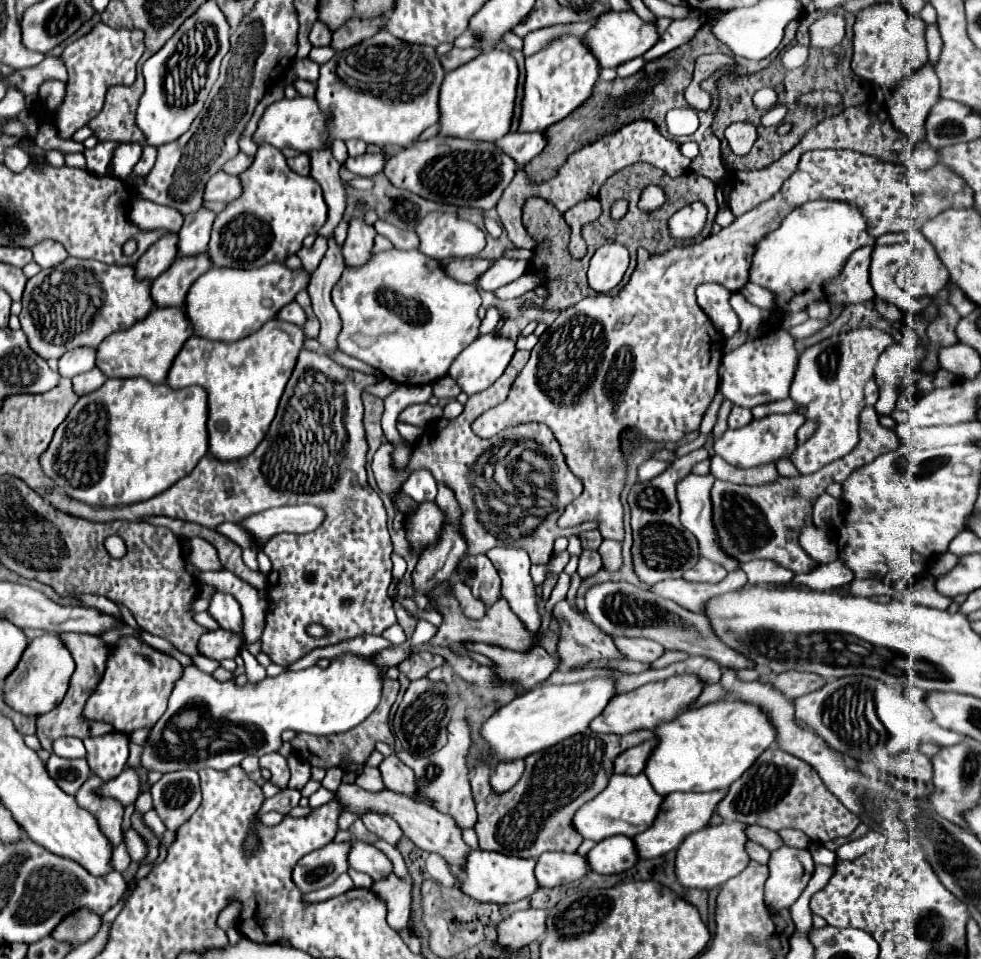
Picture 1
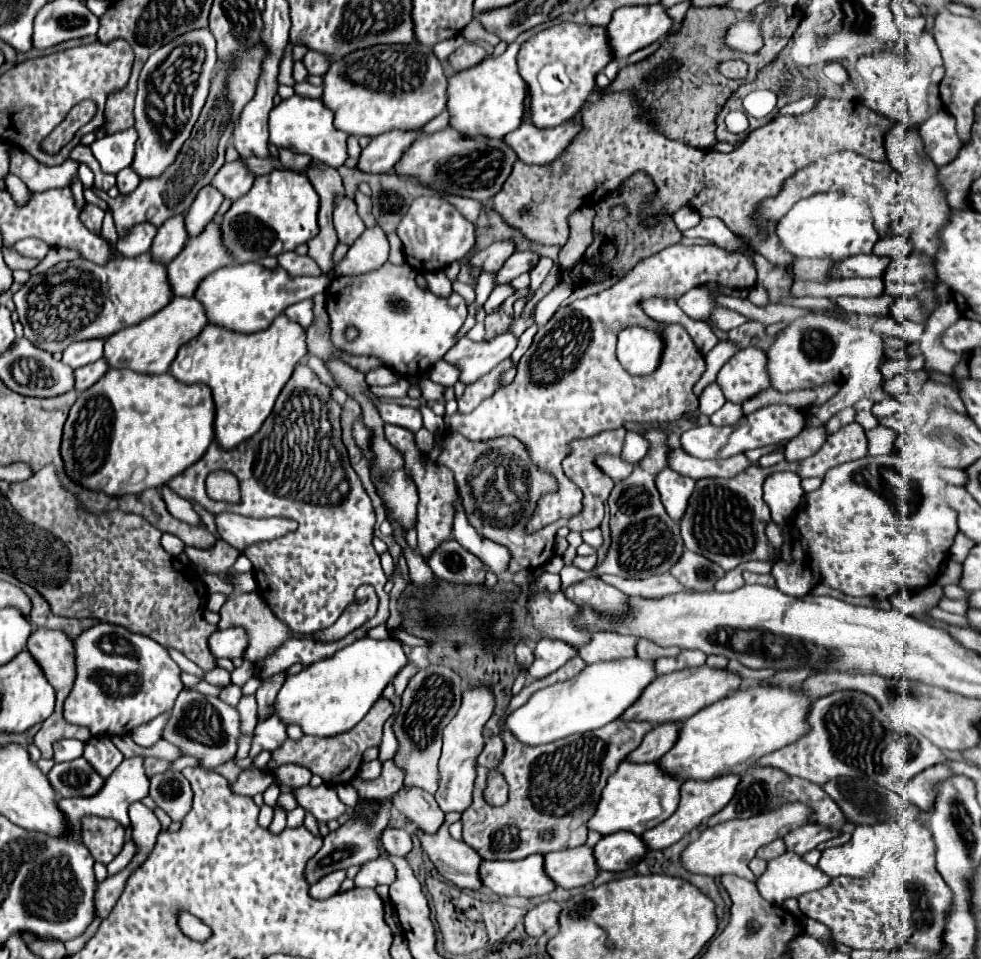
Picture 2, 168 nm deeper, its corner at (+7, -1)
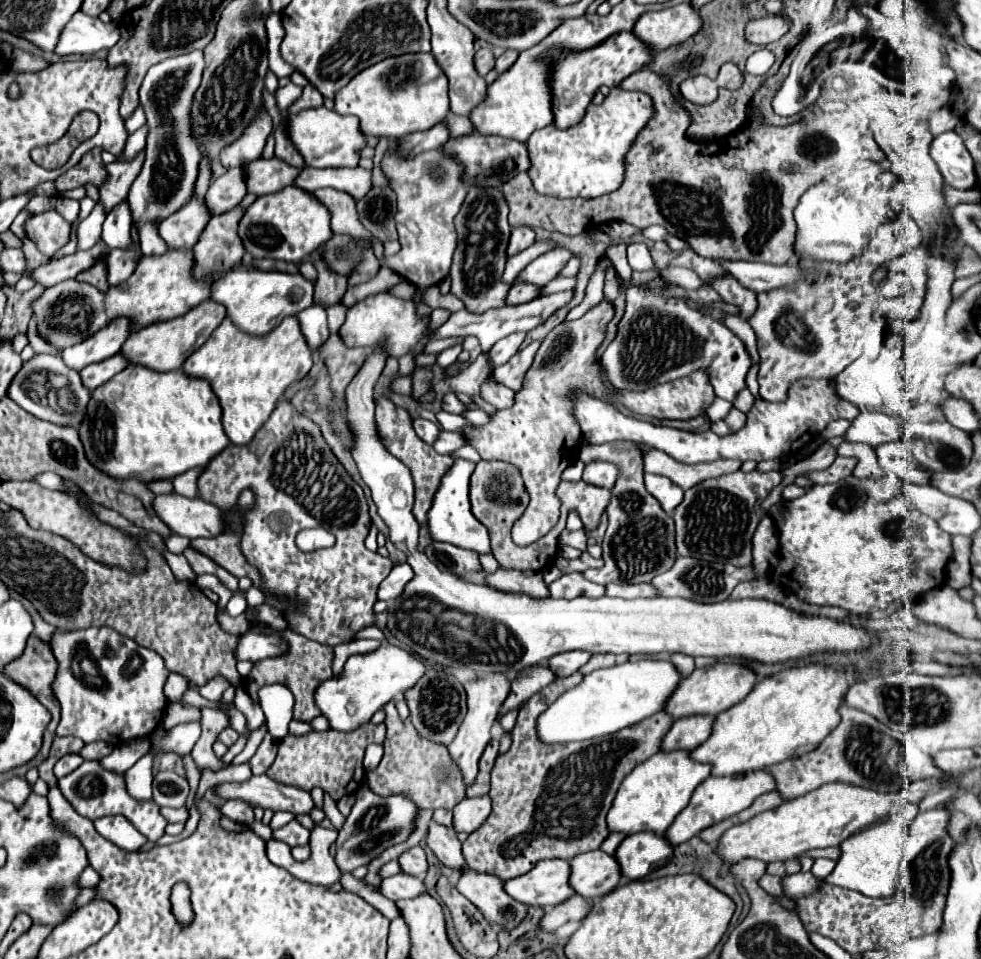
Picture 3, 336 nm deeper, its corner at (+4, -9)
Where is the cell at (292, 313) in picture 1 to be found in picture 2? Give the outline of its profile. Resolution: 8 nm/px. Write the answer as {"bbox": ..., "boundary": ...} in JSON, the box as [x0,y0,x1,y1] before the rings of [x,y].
{"bbox":[284,299,314,329],"boundary":[[[306,299],[306,301],[300,301],[300,303],[290,305],[284,313],[286,313],[292,321],[296,321],[296,323],[300,323],[304,329],[308,329],[308,327],[312,325],[312,319],[314,319],[312,307],[314,307],[314,301],[312,301],[312,299]]]}

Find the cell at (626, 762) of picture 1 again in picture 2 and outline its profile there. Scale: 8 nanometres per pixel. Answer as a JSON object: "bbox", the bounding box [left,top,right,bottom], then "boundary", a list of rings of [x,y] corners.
{"bbox":[626,723,680,763],"boundary":[[[664,723],[664,725],[656,725],[642,741],[642,745],[630,753],[626,759],[634,761],[634,763],[650,763],[650,761],[658,761],[662,755],[666,755],[674,743],[678,741],[678,733],[680,733],[680,723]]]}

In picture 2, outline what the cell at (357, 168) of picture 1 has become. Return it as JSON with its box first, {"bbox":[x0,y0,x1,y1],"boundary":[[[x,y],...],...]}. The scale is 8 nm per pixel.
{"bbox":[358,131,422,173],"boundary":[[[390,131],[372,139],[372,143],[362,149],[358,169],[364,173],[386,173],[390,171],[404,151],[422,135],[422,131]]]}

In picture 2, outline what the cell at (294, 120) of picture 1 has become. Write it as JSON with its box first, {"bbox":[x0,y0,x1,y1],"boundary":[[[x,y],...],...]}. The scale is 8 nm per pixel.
{"bbox":[270,95,348,167],"boundary":[[[294,95],[270,111],[270,143],[276,147],[286,147],[294,153],[306,153],[316,161],[330,167],[342,167],[348,159],[348,135],[334,127],[334,111],[326,109],[320,99],[306,99]]]}

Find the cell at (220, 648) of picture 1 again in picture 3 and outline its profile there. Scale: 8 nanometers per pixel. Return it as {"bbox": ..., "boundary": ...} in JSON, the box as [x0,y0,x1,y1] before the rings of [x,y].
{"bbox":[235,631,287,661],"boundary":[[[249,631],[239,637],[239,643],[235,647],[237,661],[259,661],[265,657],[281,655],[287,649],[285,641],[277,635],[265,635],[259,631]]]}

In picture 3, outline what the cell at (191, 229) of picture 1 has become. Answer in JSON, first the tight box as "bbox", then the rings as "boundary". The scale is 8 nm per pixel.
{"bbox":[203,167,247,215],"boundary":[[[235,167],[211,183],[203,203],[211,215],[221,215],[221,213],[233,209],[245,197],[245,193],[247,193],[247,189],[245,189],[243,169]]]}

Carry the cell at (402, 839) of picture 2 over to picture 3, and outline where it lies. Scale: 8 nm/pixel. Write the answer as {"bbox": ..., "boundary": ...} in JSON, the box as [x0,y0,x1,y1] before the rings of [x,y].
{"bbox":[399,847,427,877],"boundary":[[[411,847],[407,849],[405,853],[399,855],[399,865],[401,865],[401,871],[407,873],[407,875],[415,875],[415,877],[423,877],[425,871],[427,871],[427,859],[425,859],[425,853],[421,847]]]}

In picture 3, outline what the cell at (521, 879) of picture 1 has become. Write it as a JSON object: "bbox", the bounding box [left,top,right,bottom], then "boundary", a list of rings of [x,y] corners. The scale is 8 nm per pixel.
{"bbox":[503,859,573,907],"boundary":[[[549,859],[549,861],[539,861],[523,877],[513,877],[509,881],[503,881],[503,889],[509,897],[513,897],[519,903],[549,907],[563,903],[573,895],[567,877],[569,877],[569,863],[561,859]]]}

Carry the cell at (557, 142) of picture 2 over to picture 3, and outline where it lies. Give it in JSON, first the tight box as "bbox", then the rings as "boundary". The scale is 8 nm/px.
{"bbox":[527,89,653,197],"boundary":[[[611,89],[611,93],[605,97],[601,105],[591,103],[585,117],[581,119],[579,125],[569,127],[569,129],[557,129],[553,125],[543,127],[535,131],[527,139],[527,149],[529,149],[529,177],[533,181],[533,187],[541,195],[551,195],[551,197],[599,197],[605,193],[615,191],[621,185],[621,175],[623,175],[623,157],[629,151],[629,145],[633,143],[635,135],[645,127],[653,113],[651,99],[645,93],[639,91],[623,91],[623,89]]]}

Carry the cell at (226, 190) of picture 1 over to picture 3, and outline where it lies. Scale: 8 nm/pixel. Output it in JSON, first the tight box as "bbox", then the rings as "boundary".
{"bbox":[243,157,299,197],"boundary":[[[277,157],[251,161],[245,165],[243,171],[245,171],[247,193],[253,193],[257,197],[275,193],[287,185],[293,185],[293,179],[299,173],[299,169],[285,165],[285,161],[281,161]]]}

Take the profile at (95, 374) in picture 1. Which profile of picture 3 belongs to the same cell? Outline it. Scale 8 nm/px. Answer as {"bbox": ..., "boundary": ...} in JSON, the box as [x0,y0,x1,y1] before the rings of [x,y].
{"bbox":[81,357,127,391],"boundary":[[[111,357],[109,361],[101,361],[97,365],[89,365],[81,371],[81,381],[89,391],[95,391],[99,385],[107,383],[113,375],[117,375],[119,371],[123,371],[127,367],[127,359],[125,357]]]}

